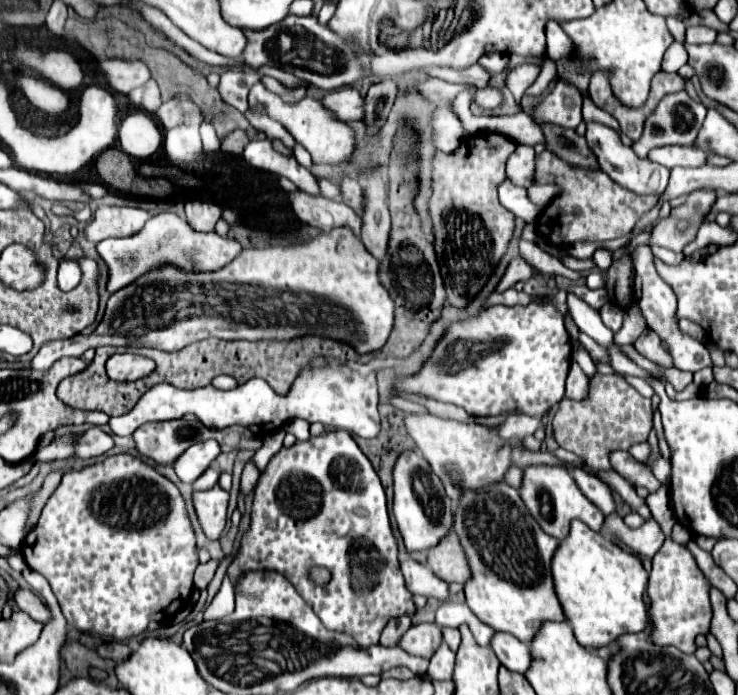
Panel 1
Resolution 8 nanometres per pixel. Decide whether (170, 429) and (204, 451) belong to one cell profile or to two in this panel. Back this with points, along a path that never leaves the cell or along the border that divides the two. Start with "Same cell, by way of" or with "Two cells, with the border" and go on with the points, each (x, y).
Two cells, with the border (174, 465), (176, 459), (193, 444), (210, 439), (215, 439), (219, 442)

